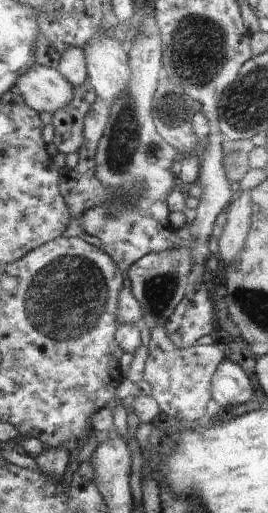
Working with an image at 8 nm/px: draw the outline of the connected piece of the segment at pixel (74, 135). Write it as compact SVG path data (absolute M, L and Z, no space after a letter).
M89 82L76 88L74 102L57 115L53 115L54 145L59 153L78 153L83 145L83 122L87 110L97 101L98 95Z

